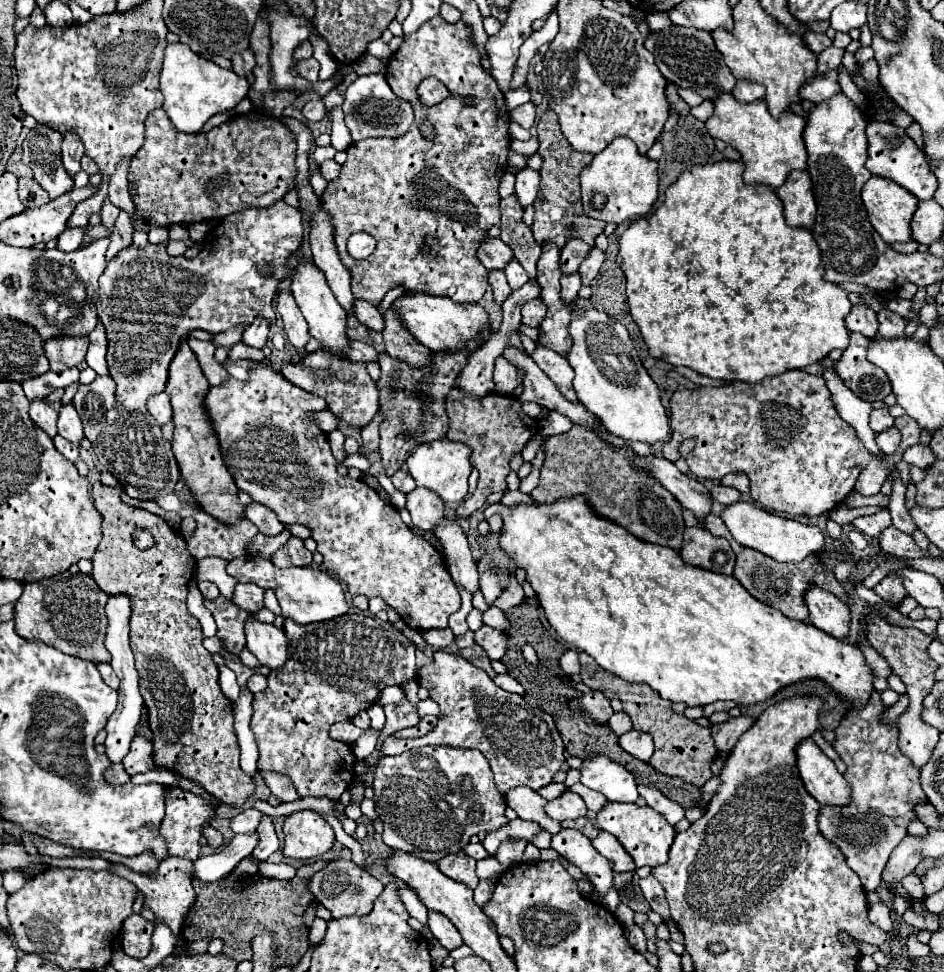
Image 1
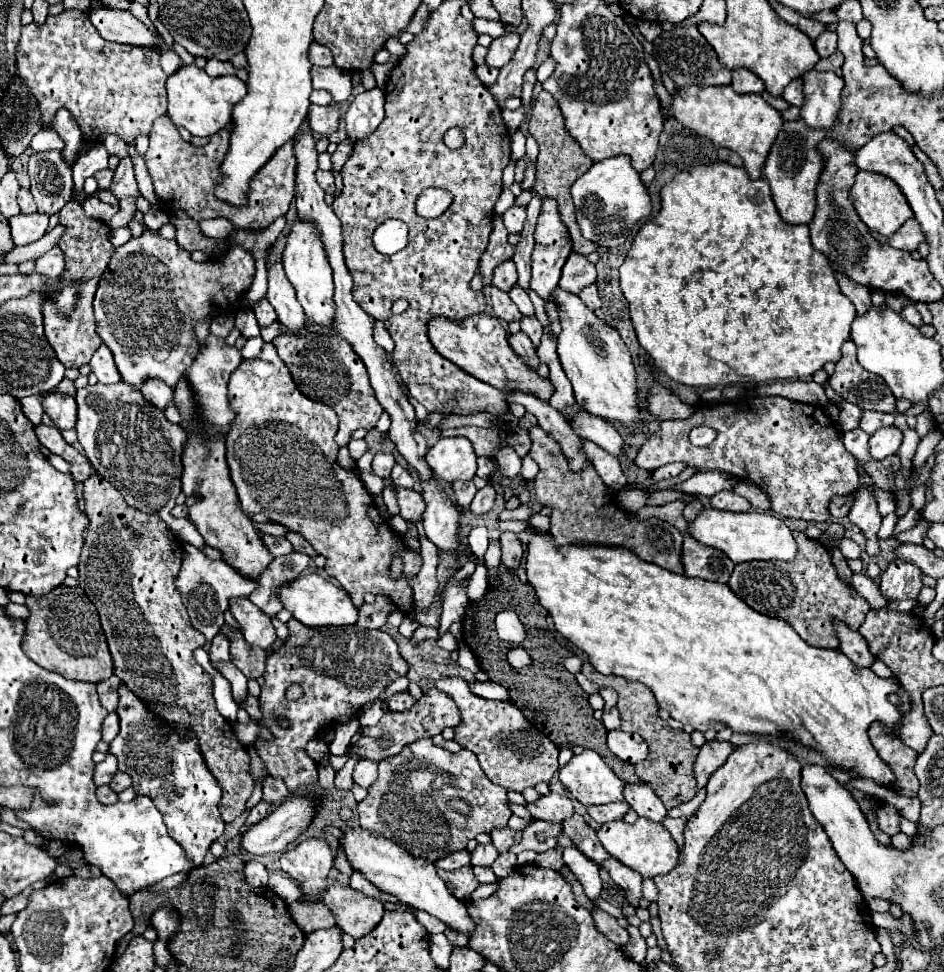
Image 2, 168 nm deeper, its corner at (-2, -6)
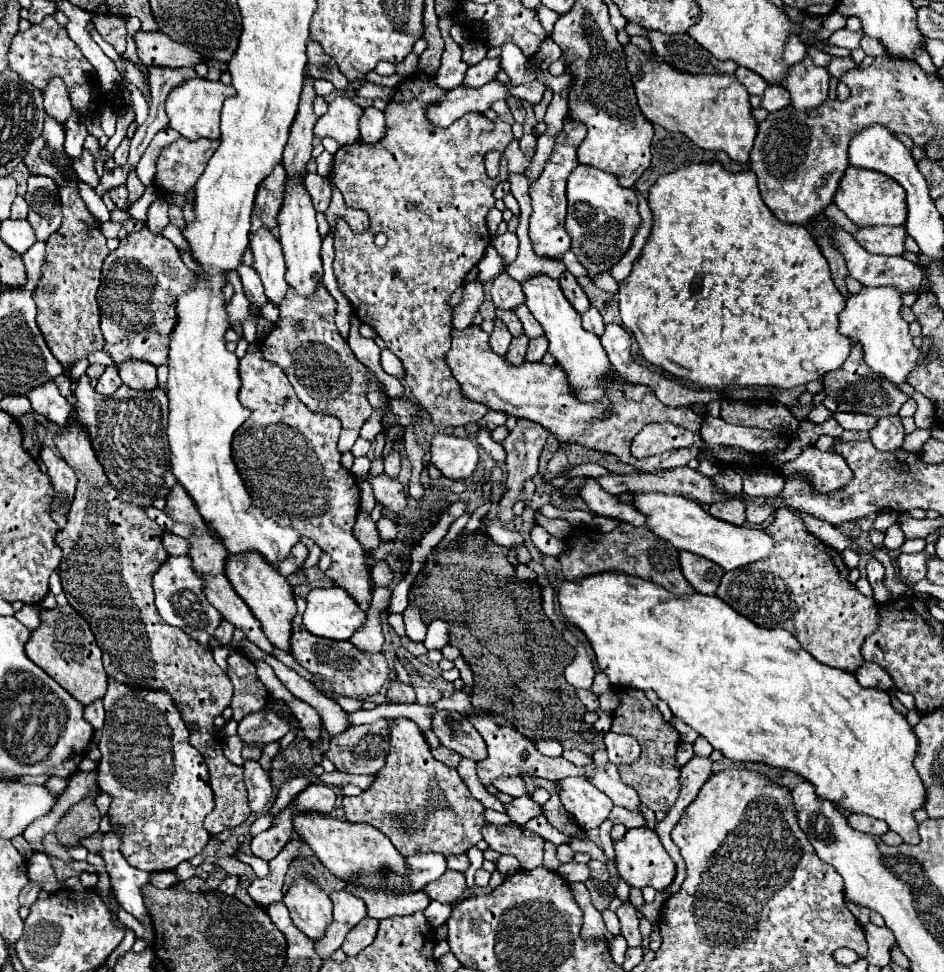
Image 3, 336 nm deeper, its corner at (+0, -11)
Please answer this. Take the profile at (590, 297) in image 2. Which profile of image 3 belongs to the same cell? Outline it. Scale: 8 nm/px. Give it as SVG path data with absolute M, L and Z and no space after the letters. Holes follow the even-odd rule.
M590 307L590 309L582 315L582 327L584 327L586 331L602 337L602 333L604 333L604 321L602 321L600 313L598 313L594 307Z

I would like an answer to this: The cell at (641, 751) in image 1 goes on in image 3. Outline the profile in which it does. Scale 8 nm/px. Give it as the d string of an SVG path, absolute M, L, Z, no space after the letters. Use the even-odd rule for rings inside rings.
M606 733L604 735L604 745L608 759L614 765L628 765L632 761L638 761L640 757L640 745L628 735L616 735L616 733Z

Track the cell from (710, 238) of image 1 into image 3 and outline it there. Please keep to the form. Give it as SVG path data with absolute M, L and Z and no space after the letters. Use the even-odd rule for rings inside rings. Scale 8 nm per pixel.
M718 161L714 163L694 163L672 173L660 175L648 193L648 207L652 211L652 231L646 239L646 245L640 257L634 261L632 273L620 283L620 315L624 325L634 333L640 351L646 361L656 367L662 367L670 375L678 379L688 379L704 389L727 389L730 386L749 387L780 387L792 389L798 385L806 385L808 381L820 379L824 373L842 367L846 357L850 355L852 343L848 337L838 333L838 313L844 309L844 297L836 289L830 279L830 269L816 245L814 237L804 225L782 223L774 217L774 213L764 205L758 181L752 171L730 173Z

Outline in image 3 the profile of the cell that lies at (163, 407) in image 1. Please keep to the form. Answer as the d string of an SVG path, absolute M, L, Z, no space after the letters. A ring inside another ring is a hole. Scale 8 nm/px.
M124 361L118 365L118 375L122 377L124 385L132 389L152 389L158 385L156 381L156 367L148 361Z

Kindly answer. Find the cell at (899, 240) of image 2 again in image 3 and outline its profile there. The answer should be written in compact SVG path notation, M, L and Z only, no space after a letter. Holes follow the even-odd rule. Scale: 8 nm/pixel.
M876 225L876 227L860 227L852 237L874 255L902 255L904 251L904 227L888 227L888 225Z

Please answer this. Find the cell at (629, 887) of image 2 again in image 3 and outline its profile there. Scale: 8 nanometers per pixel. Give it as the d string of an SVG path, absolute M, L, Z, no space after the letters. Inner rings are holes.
M626 903L616 911L620 925L622 925L622 937L628 941L628 947L640 947L642 943L642 935L638 931L638 917L636 917L636 909Z

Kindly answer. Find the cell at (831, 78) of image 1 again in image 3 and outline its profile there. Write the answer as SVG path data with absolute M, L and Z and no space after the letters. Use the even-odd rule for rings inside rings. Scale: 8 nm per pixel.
M770 85L762 95L762 107L772 113L776 109L782 109L784 105L790 105L788 91L782 85Z

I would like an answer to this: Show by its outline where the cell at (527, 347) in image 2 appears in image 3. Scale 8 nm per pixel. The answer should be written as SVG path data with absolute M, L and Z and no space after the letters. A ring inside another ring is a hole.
M494 319L494 331L490 333L490 341L488 341L492 351L498 355L504 355L508 351L510 341L512 341L512 335L508 333L506 325L500 319Z

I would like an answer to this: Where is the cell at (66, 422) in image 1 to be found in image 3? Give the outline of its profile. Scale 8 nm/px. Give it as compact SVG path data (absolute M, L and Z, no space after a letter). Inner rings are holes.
M46 381L44 385L38 385L32 391L28 391L28 399L32 403L32 409L38 415L46 417L48 421L52 421L60 427L66 425L66 421L72 413L72 405L60 395L54 381Z

